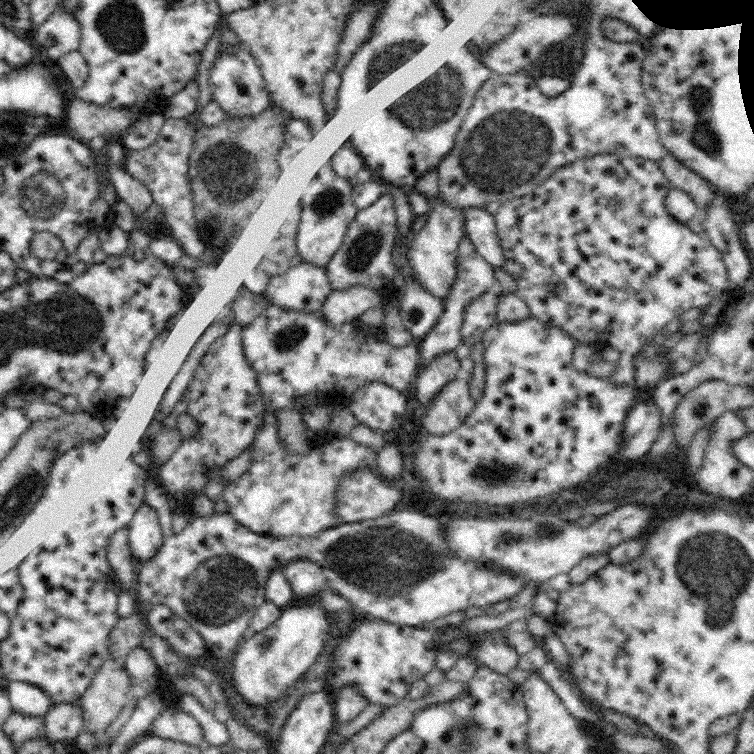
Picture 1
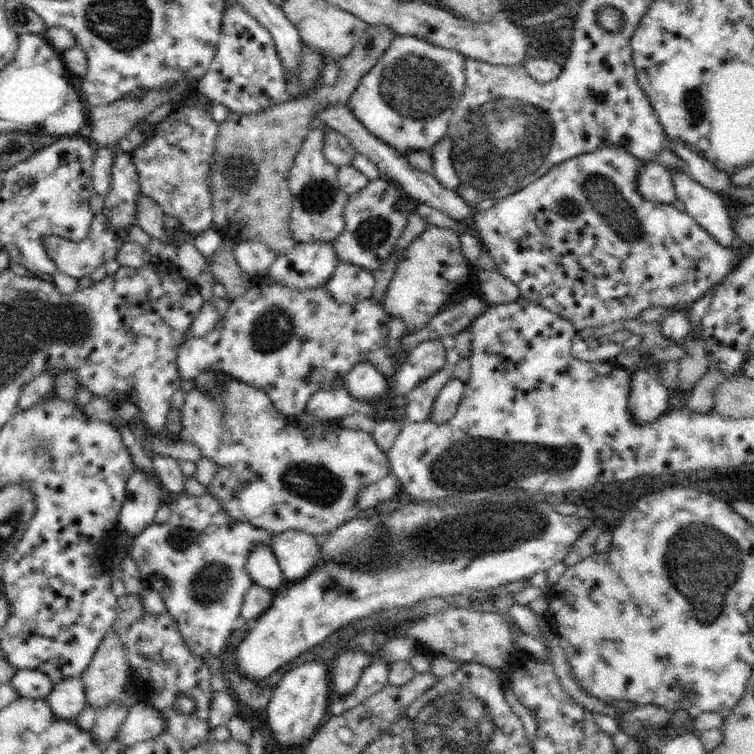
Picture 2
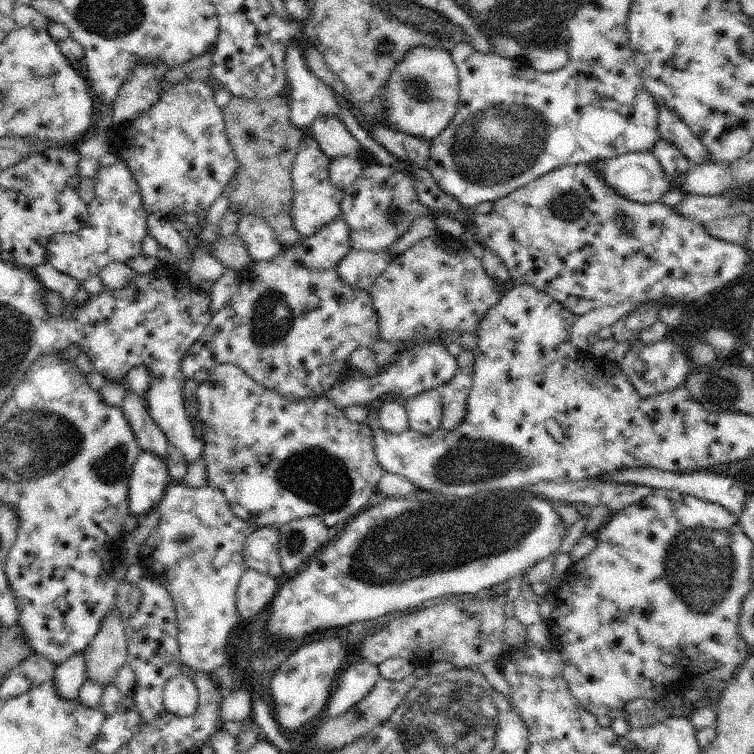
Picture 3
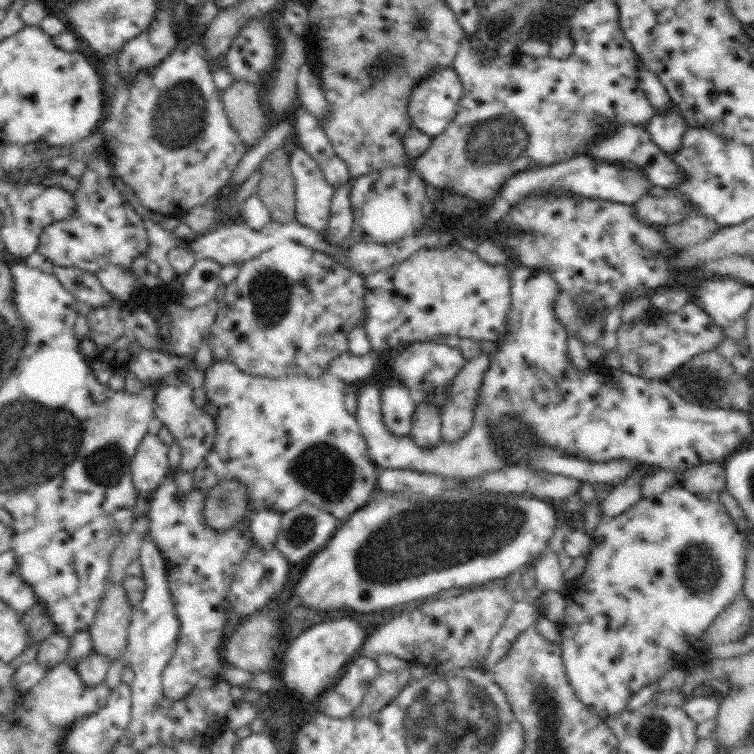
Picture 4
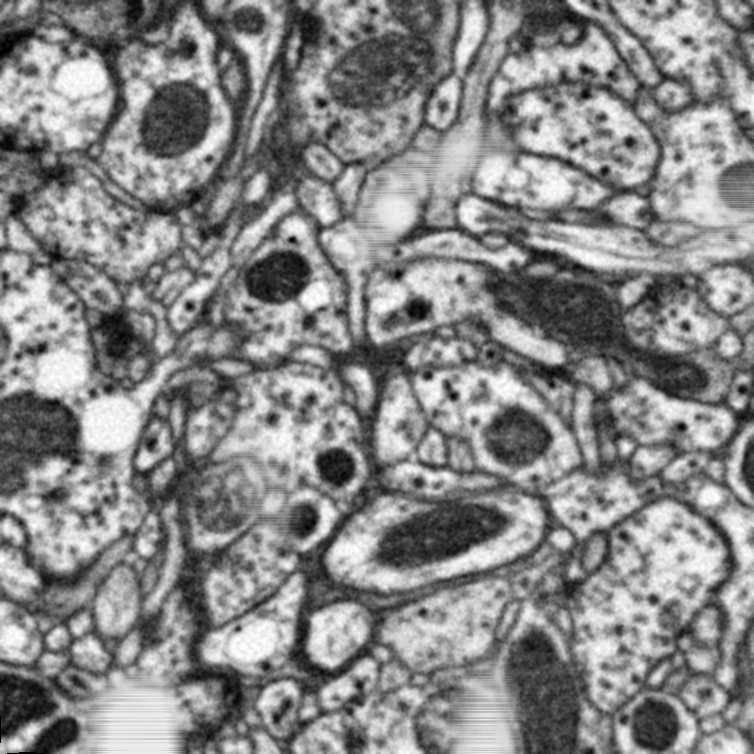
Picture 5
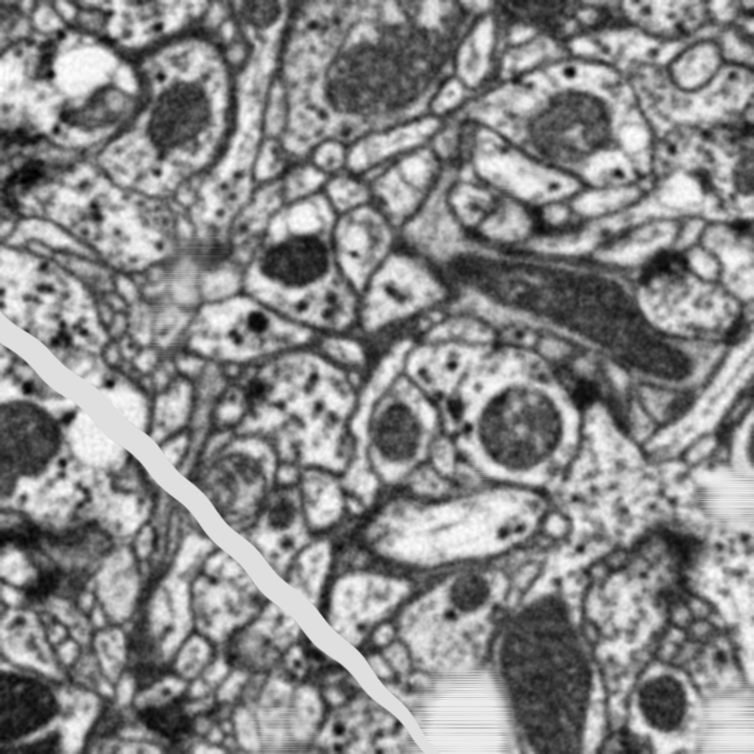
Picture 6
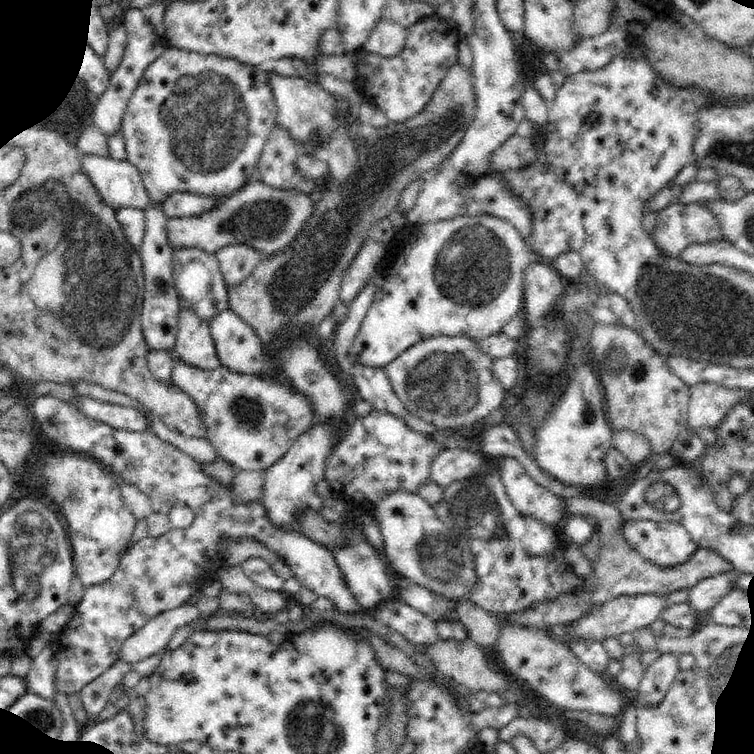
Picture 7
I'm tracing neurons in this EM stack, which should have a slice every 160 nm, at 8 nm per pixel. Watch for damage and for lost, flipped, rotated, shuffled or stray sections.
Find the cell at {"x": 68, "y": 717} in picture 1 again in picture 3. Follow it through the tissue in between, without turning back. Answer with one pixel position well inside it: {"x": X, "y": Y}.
{"x": 68, "y": 678}

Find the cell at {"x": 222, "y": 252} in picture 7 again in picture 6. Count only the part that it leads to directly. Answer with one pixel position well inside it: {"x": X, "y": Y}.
{"x": 472, "y": 203}

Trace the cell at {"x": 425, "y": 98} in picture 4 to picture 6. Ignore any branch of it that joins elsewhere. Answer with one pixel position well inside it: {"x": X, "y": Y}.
{"x": 453, "y": 94}

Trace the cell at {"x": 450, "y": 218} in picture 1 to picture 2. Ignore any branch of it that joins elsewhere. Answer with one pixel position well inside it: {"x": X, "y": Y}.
{"x": 434, "y": 274}

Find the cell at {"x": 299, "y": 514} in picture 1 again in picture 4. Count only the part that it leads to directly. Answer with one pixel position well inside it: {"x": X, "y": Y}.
{"x": 292, "y": 443}

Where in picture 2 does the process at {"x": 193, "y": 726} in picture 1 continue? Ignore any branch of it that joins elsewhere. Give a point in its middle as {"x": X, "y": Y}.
{"x": 145, "y": 722}

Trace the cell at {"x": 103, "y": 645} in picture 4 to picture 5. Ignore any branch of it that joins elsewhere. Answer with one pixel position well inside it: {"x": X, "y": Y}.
{"x": 118, "y": 603}

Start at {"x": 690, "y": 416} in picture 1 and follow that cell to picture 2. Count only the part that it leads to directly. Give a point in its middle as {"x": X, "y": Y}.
{"x": 695, "y": 365}

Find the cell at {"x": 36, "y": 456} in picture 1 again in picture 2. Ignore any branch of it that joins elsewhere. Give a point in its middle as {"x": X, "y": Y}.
{"x": 13, "y": 510}

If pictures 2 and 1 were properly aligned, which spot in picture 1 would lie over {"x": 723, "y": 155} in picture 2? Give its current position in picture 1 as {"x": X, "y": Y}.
{"x": 732, "y": 163}

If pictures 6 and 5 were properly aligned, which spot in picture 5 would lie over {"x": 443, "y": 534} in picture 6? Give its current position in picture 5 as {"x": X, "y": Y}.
{"x": 438, "y": 539}

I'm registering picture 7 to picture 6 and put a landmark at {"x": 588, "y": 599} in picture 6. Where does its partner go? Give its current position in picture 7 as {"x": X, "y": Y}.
{"x": 659, "y": 257}

